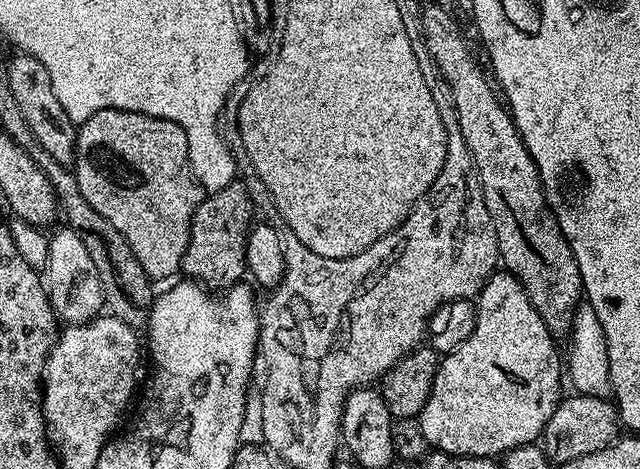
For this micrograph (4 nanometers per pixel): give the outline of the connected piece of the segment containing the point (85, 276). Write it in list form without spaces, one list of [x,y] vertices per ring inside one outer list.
[[[60,227],[48,236],[48,261],[42,269],[44,289],[48,292],[52,309],[65,325],[86,324],[101,315],[103,308],[100,307],[106,304],[104,287],[98,278],[98,266],[94,266],[82,238],[78,238],[72,228]]]

